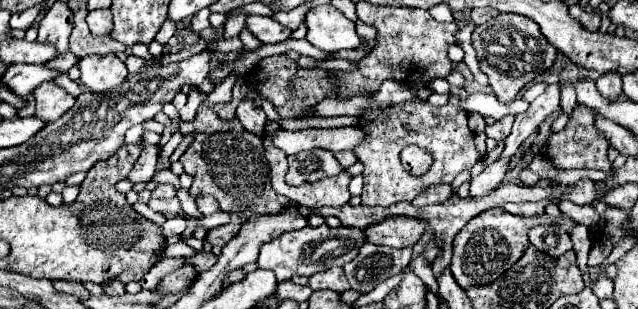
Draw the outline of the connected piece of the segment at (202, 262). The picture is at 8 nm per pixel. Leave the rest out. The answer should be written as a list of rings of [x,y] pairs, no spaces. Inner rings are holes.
[[[198,252],[196,256],[186,258],[186,262],[188,262],[188,264],[194,264],[200,272],[204,272],[204,268],[210,268],[210,266],[214,264],[214,260],[216,260],[216,256],[210,254],[210,252]]]

